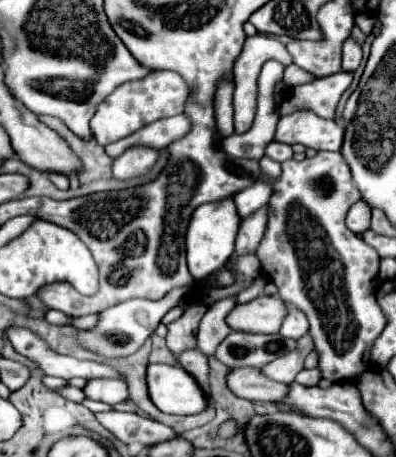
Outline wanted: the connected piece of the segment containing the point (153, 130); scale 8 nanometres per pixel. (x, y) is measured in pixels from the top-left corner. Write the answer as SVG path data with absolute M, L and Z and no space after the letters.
M178 114L174 118L162 118L158 122L152 122L150 126L144 126L140 132L120 142L104 146L104 152L110 158L118 158L128 146L134 146L134 144L146 144L146 146L162 150L170 146L172 142L176 142L178 136L184 136L188 130L190 130L190 118L186 114Z

